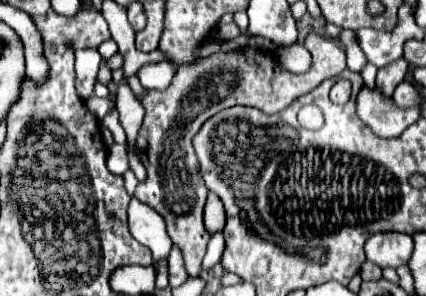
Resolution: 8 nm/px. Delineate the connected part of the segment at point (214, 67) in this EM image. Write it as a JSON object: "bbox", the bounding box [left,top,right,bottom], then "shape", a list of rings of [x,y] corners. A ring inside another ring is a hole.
{"bbox":[135,34,345,276],"shape":[[[309,34],[305,40],[305,48],[313,54],[313,66],[307,74],[301,76],[285,72],[271,52],[261,52],[257,48],[219,50],[197,62],[197,66],[177,68],[177,76],[173,78],[169,88],[143,90],[143,94],[137,94],[137,100],[145,108],[143,126],[137,138],[137,154],[147,170],[147,180],[137,186],[135,196],[165,218],[167,234],[181,248],[189,276],[199,276],[207,242],[211,240],[211,234],[203,224],[207,186],[201,178],[191,138],[207,118],[225,108],[241,104],[257,108],[265,114],[275,114],[291,106],[291,102],[295,102],[299,96],[315,90],[323,80],[335,78],[345,70],[345,50],[339,48],[333,40],[319,34]],[[207,86],[211,86],[213,90],[211,96],[207,94]],[[187,112],[191,114],[191,118],[183,118],[183,114]],[[175,124],[183,128],[171,130]]]}

